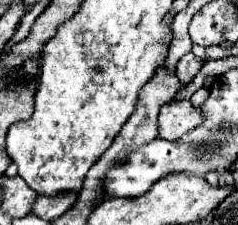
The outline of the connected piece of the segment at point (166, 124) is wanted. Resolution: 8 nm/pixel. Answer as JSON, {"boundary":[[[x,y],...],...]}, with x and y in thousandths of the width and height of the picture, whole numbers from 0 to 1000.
{"boundary":[[[727,449],[685,467],[685,493],[668,493],[668,609],[735,627],[786,582],[836,564],[853,538],[853,493],[811,476],[803,449]]]}

